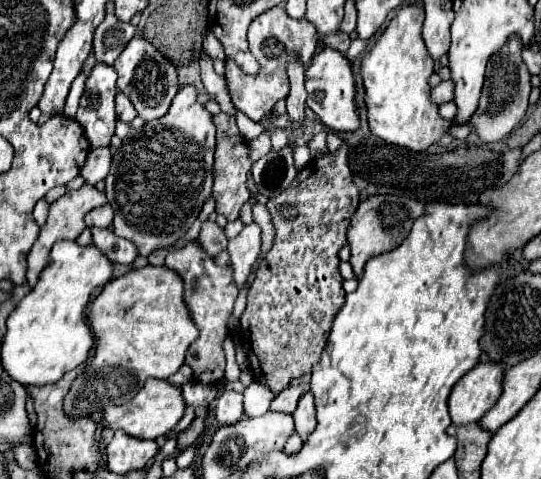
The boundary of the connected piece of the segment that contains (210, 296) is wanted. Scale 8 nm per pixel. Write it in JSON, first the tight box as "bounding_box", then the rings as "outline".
{"bounding_box":[165,243,237,385],"outline":[[[189,243],[187,247],[173,251],[167,255],[165,265],[179,273],[179,277],[185,283],[185,305],[189,309],[189,315],[193,323],[199,329],[199,337],[191,347],[187,349],[185,363],[193,369],[193,381],[201,385],[213,385],[223,379],[225,373],[225,357],[223,357],[223,337],[229,333],[227,319],[231,315],[233,303],[237,299],[237,287],[231,279],[231,267],[219,267],[215,265],[215,259],[211,259],[199,243]]]}

